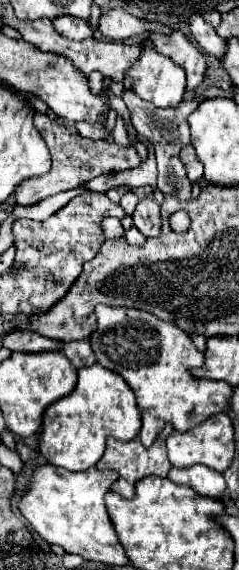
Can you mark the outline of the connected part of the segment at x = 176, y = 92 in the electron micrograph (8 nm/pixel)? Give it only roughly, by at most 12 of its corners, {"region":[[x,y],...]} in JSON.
{"region":[[149,39],[123,85],[155,107],[177,107],[185,71]]}

